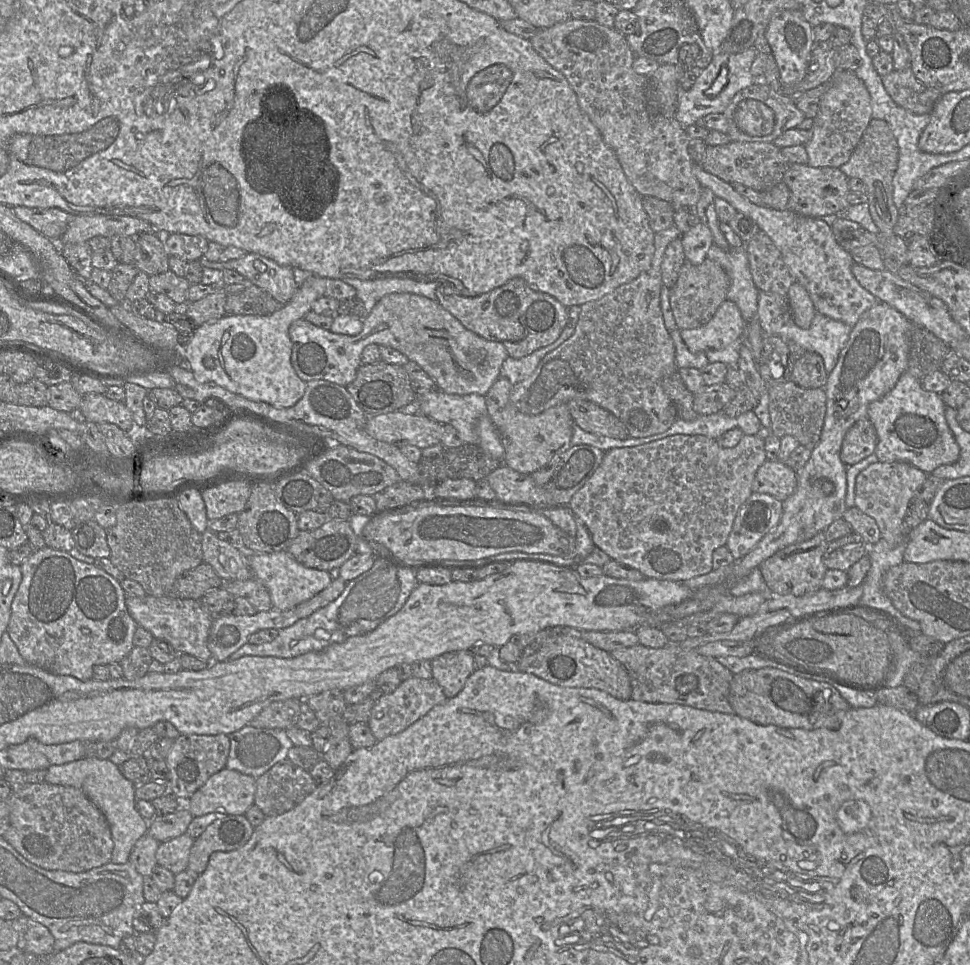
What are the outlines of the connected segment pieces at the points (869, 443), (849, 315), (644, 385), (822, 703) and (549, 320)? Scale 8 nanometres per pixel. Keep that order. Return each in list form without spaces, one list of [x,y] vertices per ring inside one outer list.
[[[868,417],[858,420],[845,434],[840,459],[852,466],[872,455],[877,446],[877,434]]]
[[[694,163],[692,170],[702,187],[709,188],[715,197],[726,200],[737,212],[750,217],[769,236],[781,252],[795,281],[808,292],[817,313],[853,327],[867,310],[879,302],[852,274],[854,261],[850,253],[837,243],[826,222],[789,209],[775,210],[756,205],[740,195],[732,184],[706,172],[699,163]]]
[[[675,225],[654,235],[651,266],[634,280],[625,283],[598,300],[582,304],[574,333],[539,362],[535,371],[511,388],[509,400],[521,413],[538,415],[572,399],[593,402],[617,417],[632,438],[643,438],[665,432],[678,418],[677,410],[662,386],[663,379],[678,368],[675,347],[665,327],[660,307],[662,288],[661,263],[670,242],[681,237]]]
[[[771,667],[734,674],[728,700],[735,714],[756,724],[805,730],[838,729],[851,708],[833,685]]]
[[[520,277],[475,297],[460,295],[451,284],[440,282],[436,296],[439,304],[466,329],[486,340],[500,342],[514,359],[525,357],[555,342],[569,318],[566,306],[547,293],[533,290]]]

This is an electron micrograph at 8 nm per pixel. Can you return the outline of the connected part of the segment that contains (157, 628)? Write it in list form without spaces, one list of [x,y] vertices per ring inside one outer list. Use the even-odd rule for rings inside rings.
[[[126,595],[125,603],[137,625],[148,630],[154,638],[168,642],[179,654],[189,654],[201,661],[212,662],[207,642],[213,616],[205,610],[199,600]]]

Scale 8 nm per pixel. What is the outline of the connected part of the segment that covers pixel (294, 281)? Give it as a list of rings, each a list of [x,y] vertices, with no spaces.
[[[257,253],[226,262],[212,262],[200,258],[203,267],[235,270],[259,288],[268,292],[281,304],[287,304],[298,290],[300,278],[291,266],[279,265],[275,261]]]

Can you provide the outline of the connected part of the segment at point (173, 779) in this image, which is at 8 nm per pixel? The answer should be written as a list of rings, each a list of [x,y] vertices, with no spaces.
[[[226,734],[182,735],[171,747],[165,761],[169,770],[168,792],[181,802],[186,802],[213,774],[222,770],[230,751],[230,740]]]

